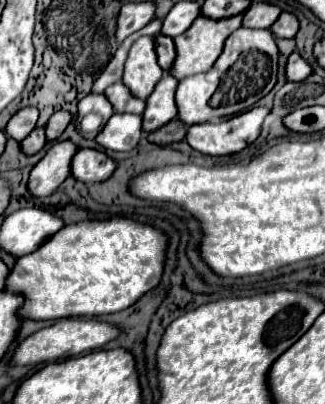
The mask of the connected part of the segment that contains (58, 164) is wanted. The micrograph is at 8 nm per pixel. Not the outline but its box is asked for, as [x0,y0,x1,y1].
[29,140,79,198]

